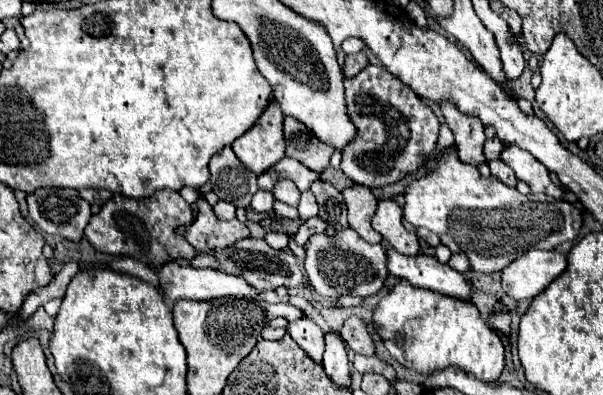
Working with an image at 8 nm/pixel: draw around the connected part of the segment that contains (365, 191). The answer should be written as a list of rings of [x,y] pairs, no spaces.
[[[354,184],[350,188],[344,188],[342,196],[344,196],[344,202],[348,206],[350,228],[354,228],[370,244],[384,242],[384,238],[370,226],[370,220],[376,212],[376,206],[378,206],[378,200],[372,194],[372,190],[368,186]]]

